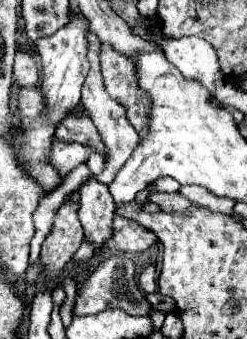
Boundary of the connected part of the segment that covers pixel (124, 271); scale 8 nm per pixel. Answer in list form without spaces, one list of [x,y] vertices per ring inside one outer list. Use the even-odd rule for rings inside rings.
[[[109,255],[105,261],[101,261],[93,273],[89,275],[89,279],[85,281],[83,289],[79,291],[77,299],[75,299],[75,313],[77,315],[89,315],[93,311],[103,311],[107,307],[119,307],[123,311],[129,311],[131,315],[151,315],[153,307],[149,305],[149,301],[145,299],[145,295],[141,293],[137,281],[135,281],[135,263],[133,259],[125,257],[125,255]]]

